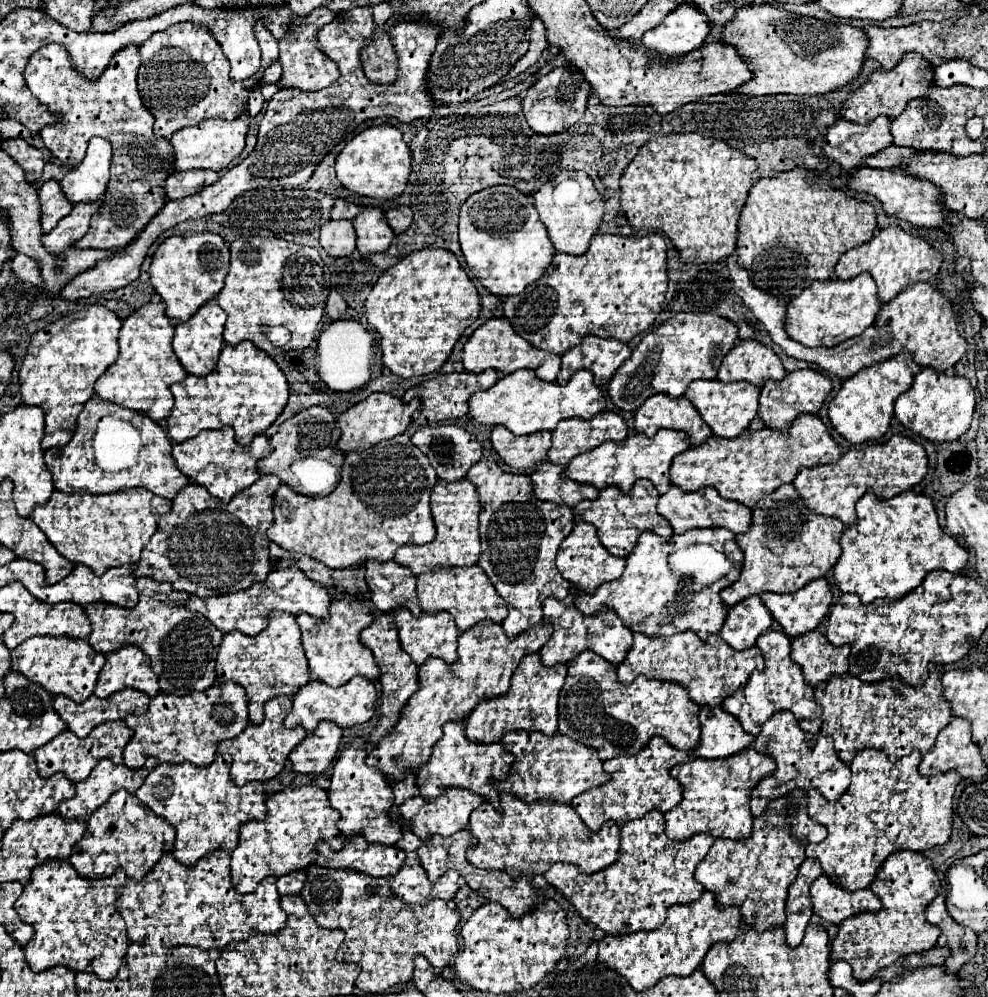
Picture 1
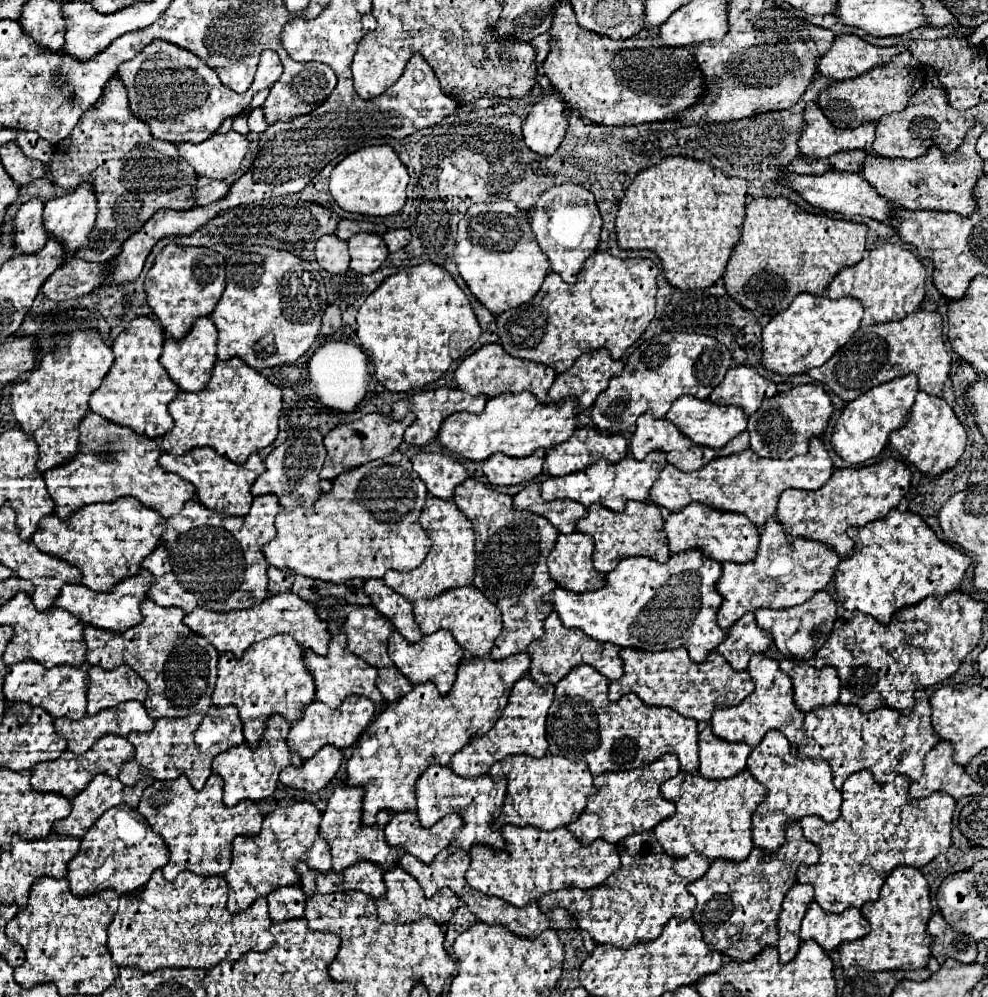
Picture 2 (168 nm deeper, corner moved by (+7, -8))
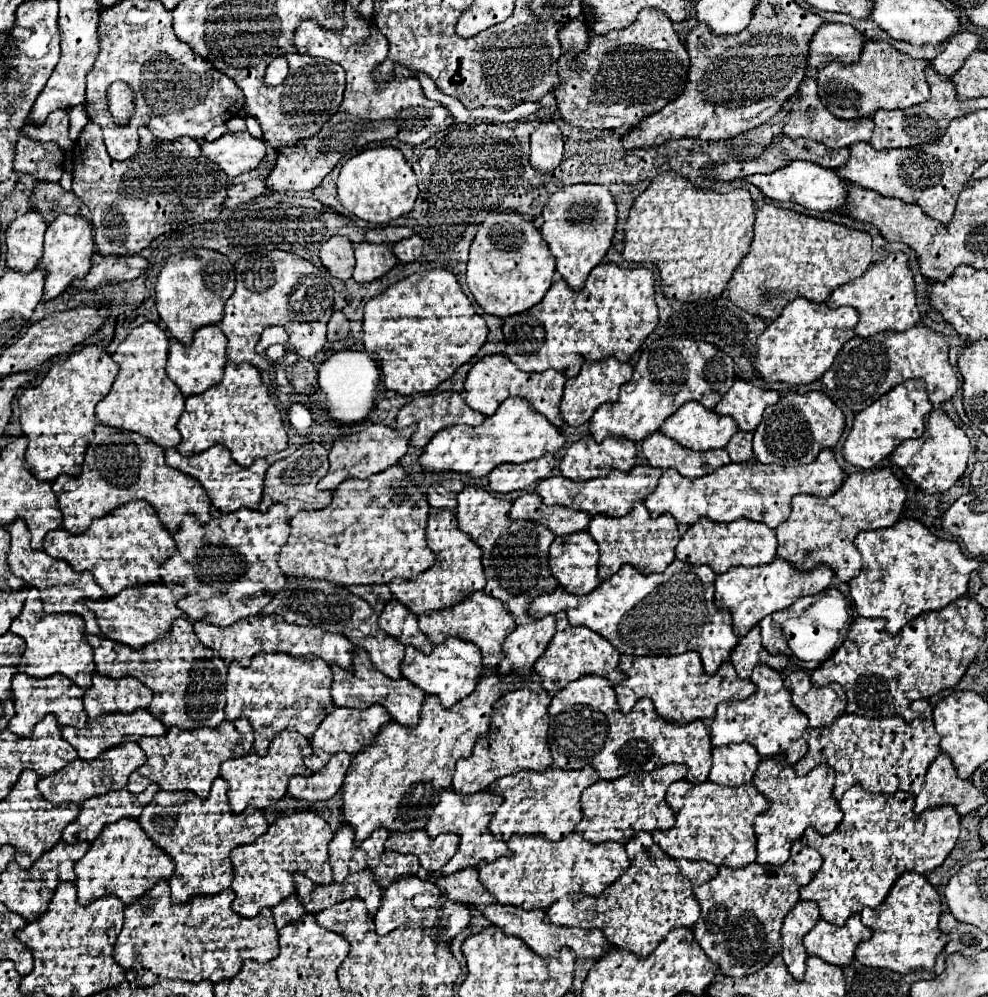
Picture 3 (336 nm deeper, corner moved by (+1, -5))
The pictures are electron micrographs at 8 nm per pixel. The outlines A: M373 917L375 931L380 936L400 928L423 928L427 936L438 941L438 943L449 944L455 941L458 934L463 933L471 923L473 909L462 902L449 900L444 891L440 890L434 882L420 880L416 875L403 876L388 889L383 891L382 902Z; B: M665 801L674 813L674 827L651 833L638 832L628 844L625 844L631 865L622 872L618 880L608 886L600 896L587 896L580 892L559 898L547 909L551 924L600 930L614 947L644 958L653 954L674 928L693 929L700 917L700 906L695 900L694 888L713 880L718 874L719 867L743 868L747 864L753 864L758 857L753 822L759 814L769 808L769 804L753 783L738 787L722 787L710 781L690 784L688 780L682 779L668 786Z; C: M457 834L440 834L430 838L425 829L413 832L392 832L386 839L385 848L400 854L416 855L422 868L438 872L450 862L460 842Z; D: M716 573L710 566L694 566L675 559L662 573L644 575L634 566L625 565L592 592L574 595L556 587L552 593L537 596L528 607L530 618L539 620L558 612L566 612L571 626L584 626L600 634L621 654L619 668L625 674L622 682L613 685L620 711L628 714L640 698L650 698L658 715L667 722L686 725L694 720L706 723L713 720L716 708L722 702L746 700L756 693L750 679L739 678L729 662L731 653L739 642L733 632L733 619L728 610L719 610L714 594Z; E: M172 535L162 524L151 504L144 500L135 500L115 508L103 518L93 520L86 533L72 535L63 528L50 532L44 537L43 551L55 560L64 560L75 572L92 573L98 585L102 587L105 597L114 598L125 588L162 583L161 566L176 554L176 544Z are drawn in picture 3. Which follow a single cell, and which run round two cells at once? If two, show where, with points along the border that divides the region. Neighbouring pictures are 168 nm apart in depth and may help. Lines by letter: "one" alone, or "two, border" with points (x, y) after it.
A: one
B: two, border (651, 833), (653, 841), (666, 855), (676, 859), (685, 858), (708, 861), (718, 867)
C: one
D: two, border (621, 655), (675, 655), (693, 650), (700, 657), (702, 667), (711, 674), (728, 662)
E: one

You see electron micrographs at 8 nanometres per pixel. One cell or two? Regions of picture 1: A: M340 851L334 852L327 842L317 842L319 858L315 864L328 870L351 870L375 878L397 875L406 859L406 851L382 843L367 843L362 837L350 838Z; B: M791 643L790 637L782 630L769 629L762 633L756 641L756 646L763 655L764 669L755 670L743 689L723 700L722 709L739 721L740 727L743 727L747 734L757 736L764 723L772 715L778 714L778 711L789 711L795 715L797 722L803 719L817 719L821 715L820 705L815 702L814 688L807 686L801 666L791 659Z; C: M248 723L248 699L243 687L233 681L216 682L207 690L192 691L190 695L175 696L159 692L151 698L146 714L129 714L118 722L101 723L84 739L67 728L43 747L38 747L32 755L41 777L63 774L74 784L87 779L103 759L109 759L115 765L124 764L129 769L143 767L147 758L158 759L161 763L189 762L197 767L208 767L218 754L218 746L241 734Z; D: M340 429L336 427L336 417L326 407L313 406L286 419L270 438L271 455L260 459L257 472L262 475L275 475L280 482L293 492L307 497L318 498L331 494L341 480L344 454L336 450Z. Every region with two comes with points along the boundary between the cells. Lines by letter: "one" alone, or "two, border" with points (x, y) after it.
A: one
B: one
C: two, border (124, 720), (132, 732), (132, 736), (124, 747), (122, 753), (123, 763)
D: one

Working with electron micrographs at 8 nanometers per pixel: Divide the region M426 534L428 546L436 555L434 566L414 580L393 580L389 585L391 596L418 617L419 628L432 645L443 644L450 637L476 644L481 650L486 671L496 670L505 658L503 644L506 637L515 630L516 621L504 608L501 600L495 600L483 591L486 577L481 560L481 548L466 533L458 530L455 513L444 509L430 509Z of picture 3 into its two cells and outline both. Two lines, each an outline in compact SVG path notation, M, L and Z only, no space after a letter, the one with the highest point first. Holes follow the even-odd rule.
M431 508L426 534L428 546L436 555L434 566L414 580L395 579L389 585L393 599L398 600L400 604L410 610L410 613L417 617L433 611L451 608L474 592L483 591L486 585L481 548L466 533L458 530L454 512Z
M484 591L474 592L451 608L437 610L418 617L419 628L432 645L443 644L450 637L476 644L481 650L486 671L496 670L505 653L503 644L506 637L515 630L516 621L501 600L495 600Z

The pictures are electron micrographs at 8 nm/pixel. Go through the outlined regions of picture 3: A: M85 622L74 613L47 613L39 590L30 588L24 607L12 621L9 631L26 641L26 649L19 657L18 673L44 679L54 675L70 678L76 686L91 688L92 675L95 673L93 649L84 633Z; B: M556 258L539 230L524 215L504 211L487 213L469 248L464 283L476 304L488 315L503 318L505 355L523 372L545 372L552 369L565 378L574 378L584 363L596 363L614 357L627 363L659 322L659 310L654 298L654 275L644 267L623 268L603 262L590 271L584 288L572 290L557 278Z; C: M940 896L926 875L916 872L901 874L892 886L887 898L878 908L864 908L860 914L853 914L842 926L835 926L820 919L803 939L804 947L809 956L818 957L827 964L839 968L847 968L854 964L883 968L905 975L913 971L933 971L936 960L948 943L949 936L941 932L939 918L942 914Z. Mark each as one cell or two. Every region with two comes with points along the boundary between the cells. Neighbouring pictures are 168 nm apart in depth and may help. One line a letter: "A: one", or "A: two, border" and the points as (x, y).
A: one
B: two, border (556, 277), (543, 298), (537, 303), (528, 309), (506, 316), (503, 319)
C: two, border (859, 914), (859, 919), (871, 931), (871, 935), (856, 948), (854, 952), (856, 963)

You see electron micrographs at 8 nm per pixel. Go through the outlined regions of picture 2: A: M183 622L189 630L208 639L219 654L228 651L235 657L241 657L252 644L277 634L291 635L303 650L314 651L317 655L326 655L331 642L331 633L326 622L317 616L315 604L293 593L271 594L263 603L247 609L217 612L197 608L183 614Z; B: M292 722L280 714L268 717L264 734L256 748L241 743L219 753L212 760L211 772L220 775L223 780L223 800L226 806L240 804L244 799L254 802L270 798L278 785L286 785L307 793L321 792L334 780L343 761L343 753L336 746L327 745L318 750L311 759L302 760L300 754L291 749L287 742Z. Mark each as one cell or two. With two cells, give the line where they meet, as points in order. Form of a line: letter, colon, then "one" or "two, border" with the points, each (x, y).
A: one
B: two, border (303, 760), (298, 766), (288, 764), (278, 774), (278, 781), (280, 783)

